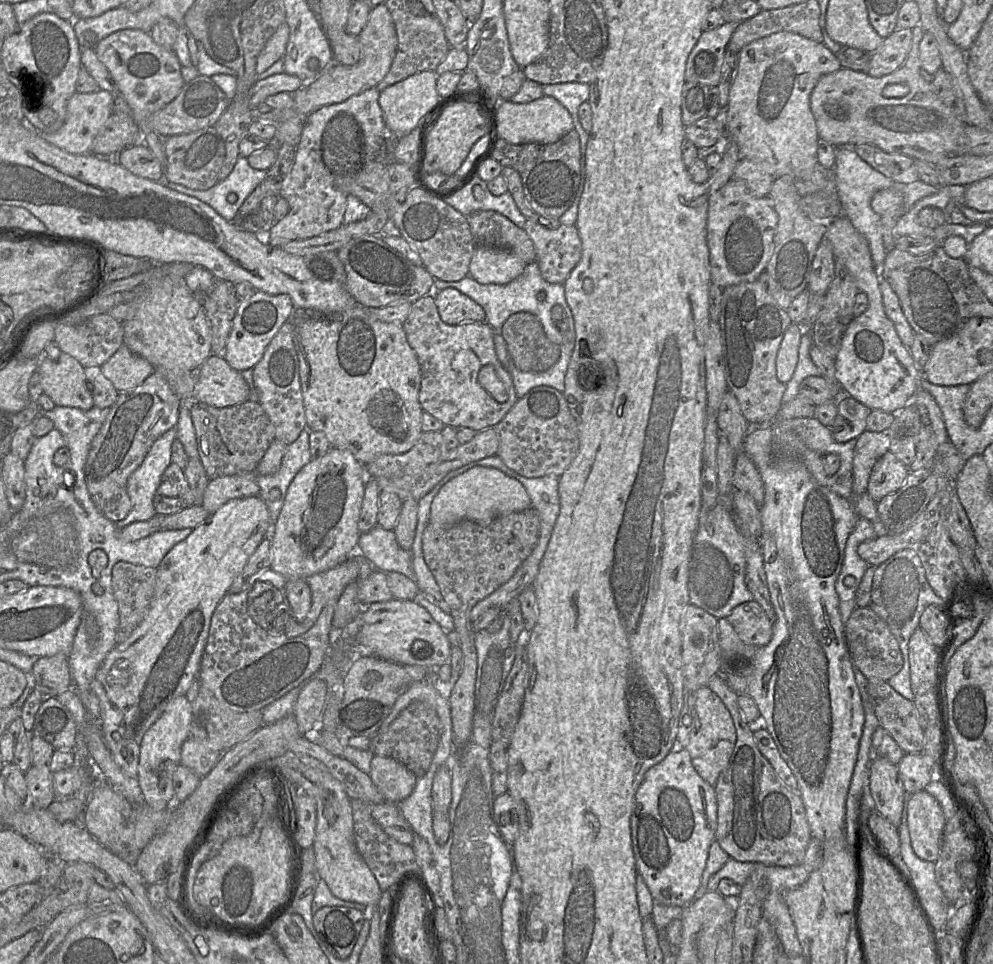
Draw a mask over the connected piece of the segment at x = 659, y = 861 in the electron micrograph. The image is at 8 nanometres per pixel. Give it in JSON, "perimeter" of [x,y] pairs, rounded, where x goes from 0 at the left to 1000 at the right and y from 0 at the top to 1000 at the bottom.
{"perimeter":[[[692,777],[676,778],[650,803],[639,826],[635,845],[635,869],[641,905],[648,910],[658,936],[690,941],[700,933],[711,898],[714,880],[722,859],[722,830],[720,817],[700,799]]]}

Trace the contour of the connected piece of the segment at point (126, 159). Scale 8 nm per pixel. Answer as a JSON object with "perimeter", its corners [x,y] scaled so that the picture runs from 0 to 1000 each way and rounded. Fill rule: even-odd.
{"perimeter":[[[144,147],[121,157],[118,168],[134,180],[154,188],[159,188],[164,182],[162,169]]]}

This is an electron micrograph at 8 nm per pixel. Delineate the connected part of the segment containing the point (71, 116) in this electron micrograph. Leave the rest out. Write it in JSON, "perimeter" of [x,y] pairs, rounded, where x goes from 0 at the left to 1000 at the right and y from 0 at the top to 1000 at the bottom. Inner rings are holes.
{"perimeter":[[[103,92],[92,96],[76,95],[67,107],[67,119],[63,131],[55,138],[40,138],[41,141],[47,147],[68,159],[93,159],[95,144],[115,115],[116,99],[120,98],[114,98]]]}

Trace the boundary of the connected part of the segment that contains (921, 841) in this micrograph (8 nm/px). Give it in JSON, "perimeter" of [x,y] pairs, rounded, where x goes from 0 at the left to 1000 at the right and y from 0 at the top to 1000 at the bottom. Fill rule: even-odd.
{"perimeter":[[[932,820],[919,823],[914,832],[913,854],[921,886],[943,894],[949,879],[954,850],[945,830]]]}

